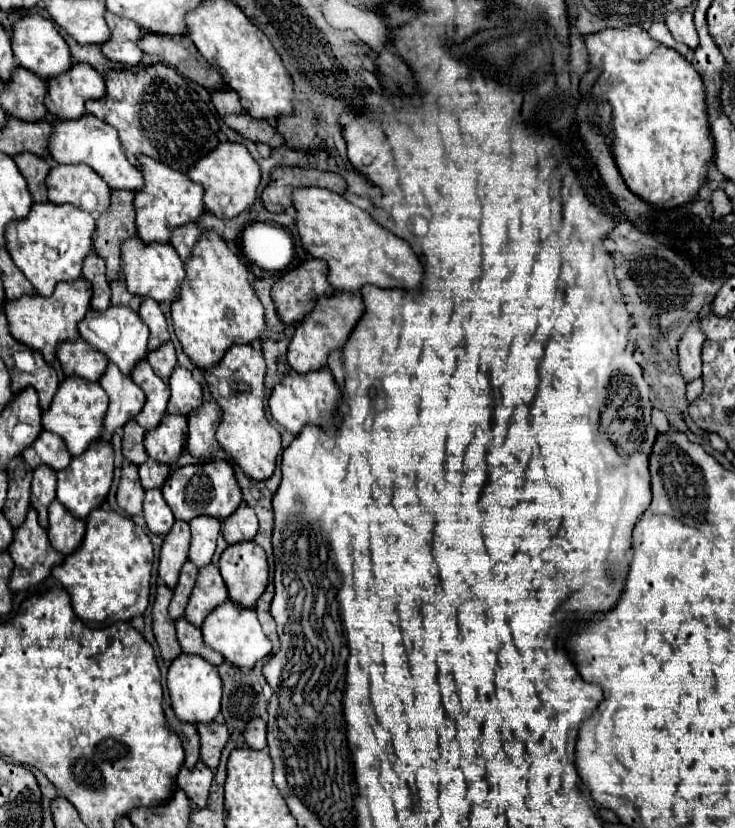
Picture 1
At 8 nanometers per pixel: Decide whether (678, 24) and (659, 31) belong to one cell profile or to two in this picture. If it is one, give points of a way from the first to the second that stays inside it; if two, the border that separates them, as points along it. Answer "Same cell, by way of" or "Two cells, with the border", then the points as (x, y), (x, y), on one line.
Two cells, with the border (665, 22), (668, 26), (668, 29), (670, 30), (670, 33), (672, 33), (673, 38), (677, 42), (683, 43), (685, 46), (688, 46), (692, 51)

